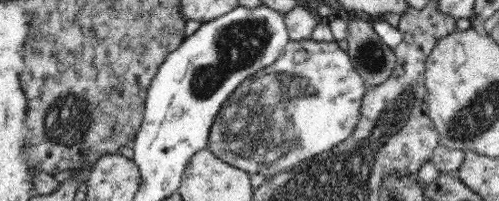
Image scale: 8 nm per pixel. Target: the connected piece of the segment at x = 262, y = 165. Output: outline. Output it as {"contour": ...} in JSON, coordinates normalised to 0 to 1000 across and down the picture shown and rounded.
{"contour":[[[583,204],[549,318],[467,453],[425,612],[415,741],[467,836],[541,886],[695,692],[717,617],[729,393],[677,209]]]}

